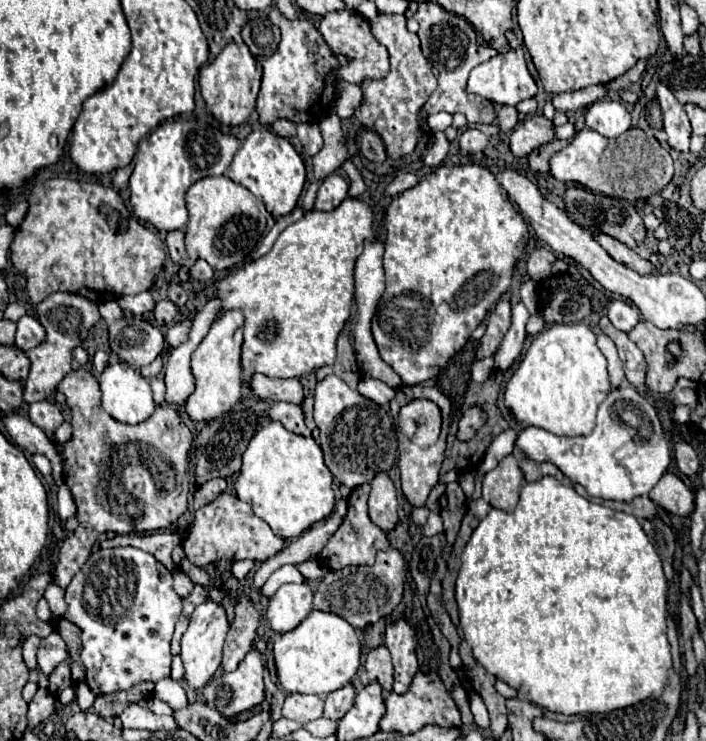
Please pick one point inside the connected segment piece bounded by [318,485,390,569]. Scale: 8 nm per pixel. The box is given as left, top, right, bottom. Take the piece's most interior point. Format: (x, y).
(358, 540)

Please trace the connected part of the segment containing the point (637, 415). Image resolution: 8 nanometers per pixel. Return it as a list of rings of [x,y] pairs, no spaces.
[[[618,387],[608,393],[598,411],[598,425],[590,435],[558,437],[540,427],[524,427],[518,433],[514,445],[536,463],[554,463],[572,483],[580,483],[588,491],[588,495],[612,501],[632,501],[634,497],[646,495],[660,481],[670,465],[670,445],[662,429],[658,411],[632,387]]]

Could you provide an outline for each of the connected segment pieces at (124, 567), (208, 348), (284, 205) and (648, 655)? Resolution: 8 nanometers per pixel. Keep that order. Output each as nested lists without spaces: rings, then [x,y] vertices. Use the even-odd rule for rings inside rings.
[[[134,547],[96,549],[74,575],[66,587],[66,619],[80,627],[82,635],[82,663],[86,669],[86,683],[96,695],[108,695],[130,689],[142,681],[160,681],[170,677],[170,639],[174,625],[182,613],[182,599],[172,589],[172,575],[150,553]]]
[[[228,309],[212,323],[208,335],[192,353],[192,373],[196,377],[196,391],[186,401],[186,413],[192,419],[210,421],[224,417],[224,413],[228,413],[232,405],[240,399],[242,329],[244,329],[244,313],[240,309]]]
[[[258,129],[252,131],[244,143],[240,145],[232,165],[228,167],[226,175],[250,189],[252,193],[264,204],[266,211],[272,213],[274,219],[280,219],[288,215],[304,189],[306,181],[306,169],[302,163],[302,157],[296,153],[292,143],[280,135],[276,135],[270,129]]]
[[[542,477],[540,481],[526,483],[520,493],[520,501],[514,513],[506,513],[500,509],[492,509],[480,525],[474,529],[470,541],[462,553],[462,567],[456,579],[456,603],[460,617],[460,625],[468,643],[472,647],[474,659],[492,675],[506,681],[510,687],[518,691],[520,699],[532,701],[548,711],[578,715],[578,713],[608,713],[614,709],[630,707],[638,701],[662,695],[668,683],[668,671],[672,667],[670,643],[666,639],[666,591],[668,583],[662,571],[662,561],[658,557],[654,545],[648,541],[644,529],[640,527],[634,515],[614,511],[610,507],[592,503],[578,495],[574,487],[562,485],[554,477]]]

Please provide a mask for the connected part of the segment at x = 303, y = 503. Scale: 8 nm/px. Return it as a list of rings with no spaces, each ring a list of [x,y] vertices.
[[[270,421],[252,437],[234,483],[236,495],[250,503],[252,511],[286,541],[298,537],[332,513],[334,491],[330,485],[332,475],[324,465],[322,449],[316,445],[316,441],[312,437],[288,433],[278,421]]]

